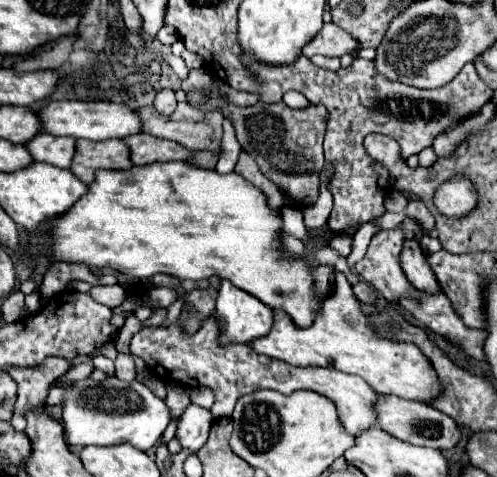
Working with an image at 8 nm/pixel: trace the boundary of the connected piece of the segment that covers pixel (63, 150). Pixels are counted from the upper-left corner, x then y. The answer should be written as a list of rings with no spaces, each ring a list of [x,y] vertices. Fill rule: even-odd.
[[[42,132],[34,140],[30,140],[26,148],[32,152],[36,162],[46,162],[56,168],[70,168],[76,152],[76,138],[52,136]]]

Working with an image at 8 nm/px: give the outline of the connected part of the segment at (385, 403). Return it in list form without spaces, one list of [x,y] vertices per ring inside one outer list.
[[[380,396],[378,404],[376,404],[376,412],[378,412],[378,424],[382,430],[388,430],[398,440],[410,442],[414,446],[450,450],[460,442],[458,424],[448,414],[444,414],[432,406],[426,406],[420,402],[410,402],[410,400],[398,398],[398,396]]]

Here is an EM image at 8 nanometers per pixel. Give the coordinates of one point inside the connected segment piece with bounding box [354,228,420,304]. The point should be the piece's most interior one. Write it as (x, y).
(380, 267)

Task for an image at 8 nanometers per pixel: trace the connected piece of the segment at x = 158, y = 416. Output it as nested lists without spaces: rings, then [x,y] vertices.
[[[92,378],[84,380],[56,380],[54,384],[64,386],[62,398],[62,424],[64,438],[70,448],[84,446],[114,446],[128,442],[134,448],[148,452],[160,442],[166,426],[170,424],[170,412],[164,400],[156,398],[148,386],[138,380],[124,382],[114,378],[106,378],[96,382]]]

